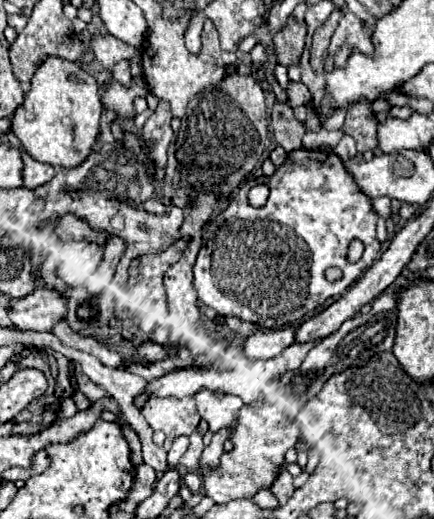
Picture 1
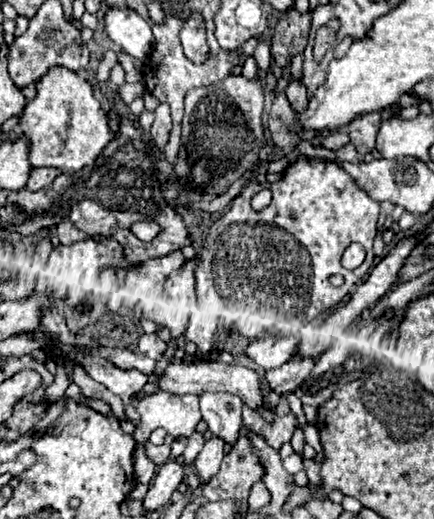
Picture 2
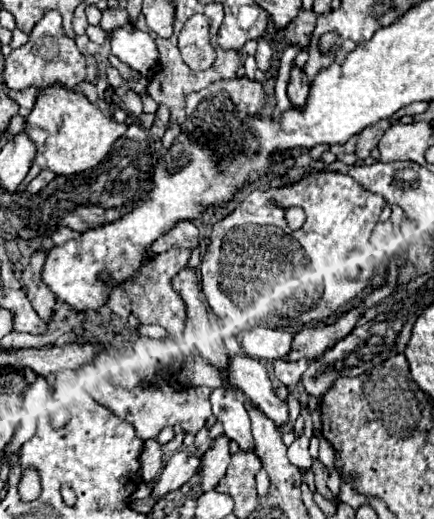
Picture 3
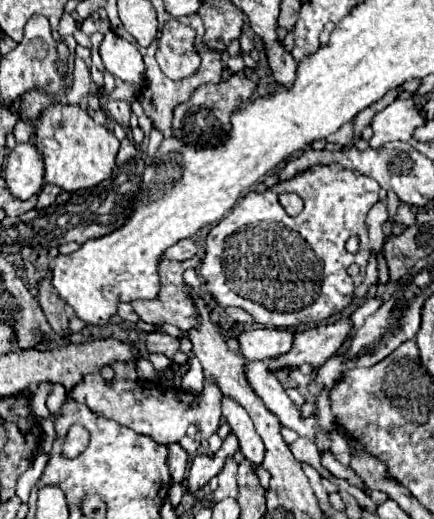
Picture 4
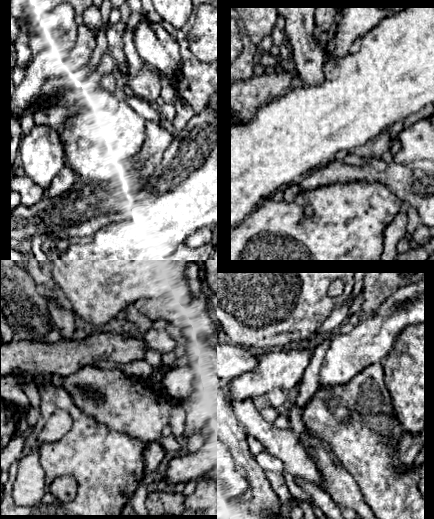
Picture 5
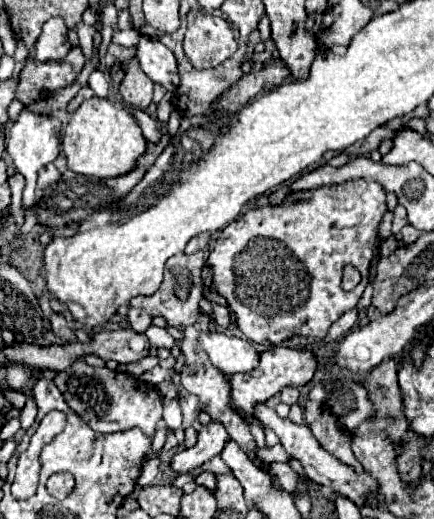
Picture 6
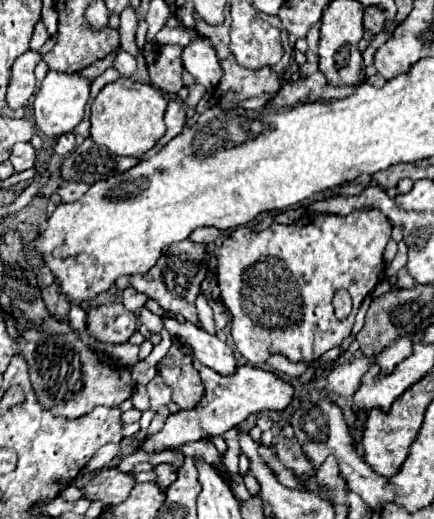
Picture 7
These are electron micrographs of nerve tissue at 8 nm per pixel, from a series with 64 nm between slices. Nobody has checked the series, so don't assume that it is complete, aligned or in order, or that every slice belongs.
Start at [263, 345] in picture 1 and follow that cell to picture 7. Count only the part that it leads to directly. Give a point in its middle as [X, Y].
[209, 350]

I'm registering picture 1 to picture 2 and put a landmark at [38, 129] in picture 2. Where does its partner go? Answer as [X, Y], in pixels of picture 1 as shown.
[38, 125]

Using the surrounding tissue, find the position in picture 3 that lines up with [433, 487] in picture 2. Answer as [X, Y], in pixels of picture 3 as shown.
[427, 483]

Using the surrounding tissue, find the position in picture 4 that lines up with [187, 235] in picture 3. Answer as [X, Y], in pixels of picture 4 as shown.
[181, 247]

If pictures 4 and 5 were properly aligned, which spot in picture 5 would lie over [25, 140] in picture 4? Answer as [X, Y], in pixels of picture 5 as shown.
[42, 129]

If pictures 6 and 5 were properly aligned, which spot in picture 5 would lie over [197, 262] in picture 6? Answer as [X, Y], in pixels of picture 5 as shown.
[204, 255]

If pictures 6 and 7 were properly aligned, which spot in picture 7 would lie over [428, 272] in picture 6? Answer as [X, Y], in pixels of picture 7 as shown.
[414, 319]

